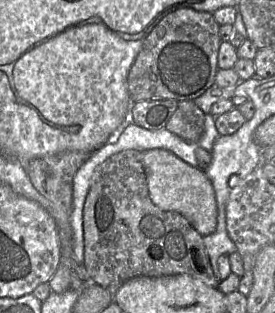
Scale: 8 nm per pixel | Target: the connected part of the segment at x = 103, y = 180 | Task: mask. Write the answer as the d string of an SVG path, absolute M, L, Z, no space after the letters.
M127 149L113 154L99 164L92 175L83 208L84 259L83 266L92 283L107 288L110 284L123 284L137 277L161 277L188 274L217 288L220 280L215 276L203 236L180 213L164 211L151 200L142 153Z

